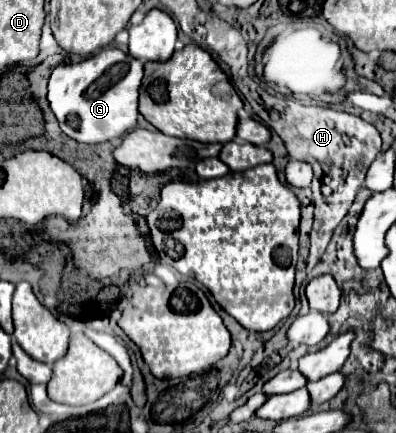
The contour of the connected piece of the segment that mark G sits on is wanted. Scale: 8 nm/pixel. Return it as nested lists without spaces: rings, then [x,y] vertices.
[[[104,48],[78,64],[54,68],[48,82],[48,102],[66,136],[82,144],[100,144],[136,128],[140,80],[142,64],[136,58],[118,48]]]

